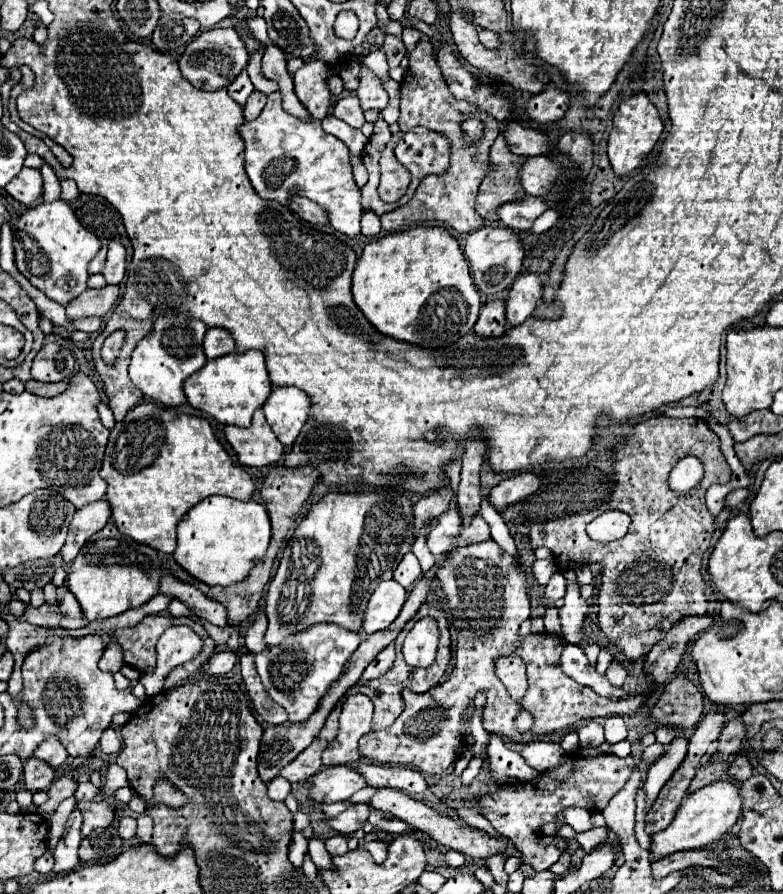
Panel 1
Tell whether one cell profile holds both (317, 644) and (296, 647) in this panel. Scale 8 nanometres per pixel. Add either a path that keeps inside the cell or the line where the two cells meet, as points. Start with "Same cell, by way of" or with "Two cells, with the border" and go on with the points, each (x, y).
Same cell, by way of (298, 638)

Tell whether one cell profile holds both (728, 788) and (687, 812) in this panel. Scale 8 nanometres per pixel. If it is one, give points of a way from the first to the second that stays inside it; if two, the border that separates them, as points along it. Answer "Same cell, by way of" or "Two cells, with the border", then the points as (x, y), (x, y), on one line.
Same cell, by way of (706, 806)

